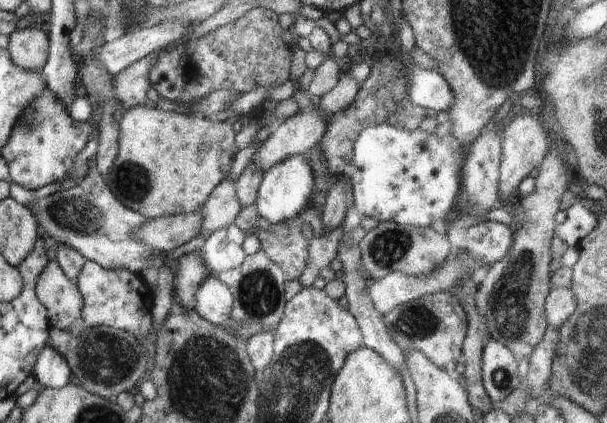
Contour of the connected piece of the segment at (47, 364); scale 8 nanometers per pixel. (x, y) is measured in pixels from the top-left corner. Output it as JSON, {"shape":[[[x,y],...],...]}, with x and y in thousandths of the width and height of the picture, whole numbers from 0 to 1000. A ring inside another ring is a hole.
{"shape":[[[76,816],[66,835],[54,891],[74,917],[92,922],[120,901],[114,858],[81,816]]]}

